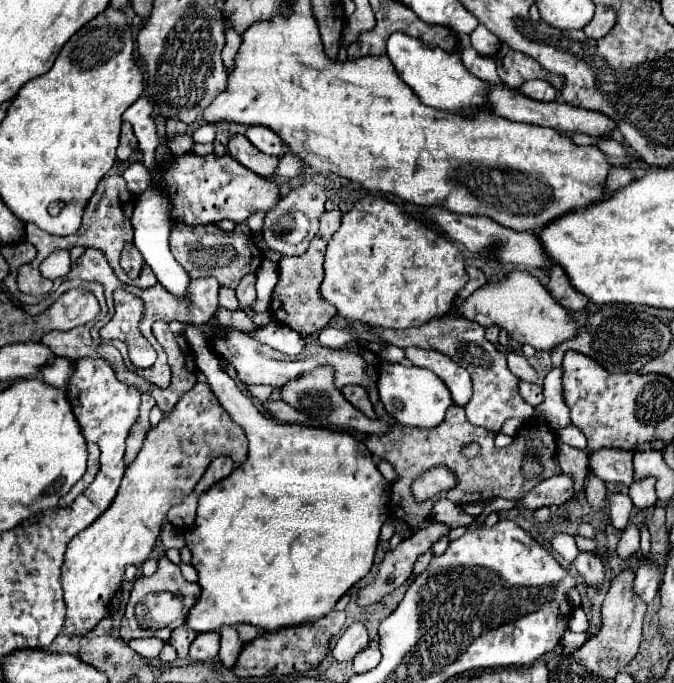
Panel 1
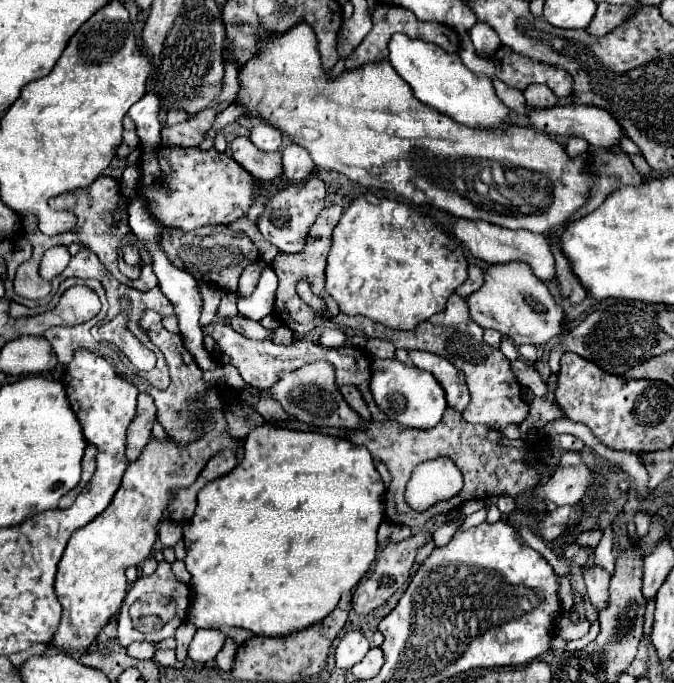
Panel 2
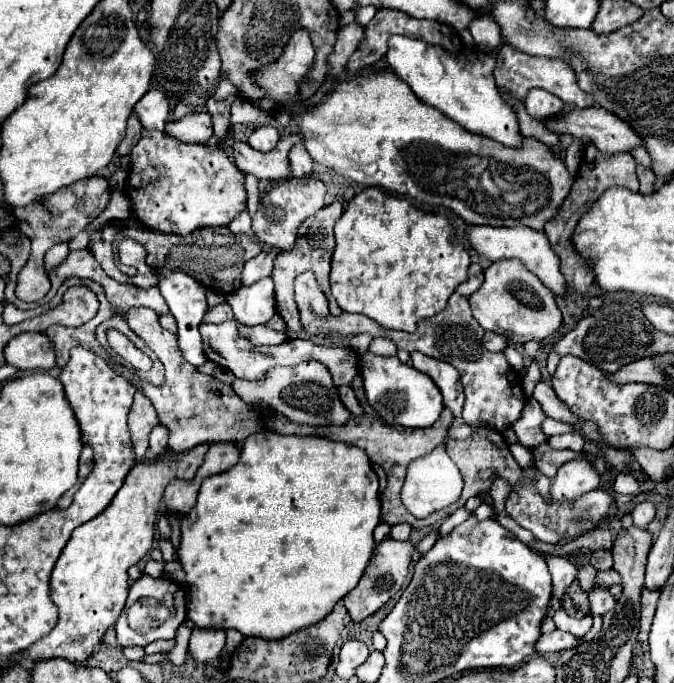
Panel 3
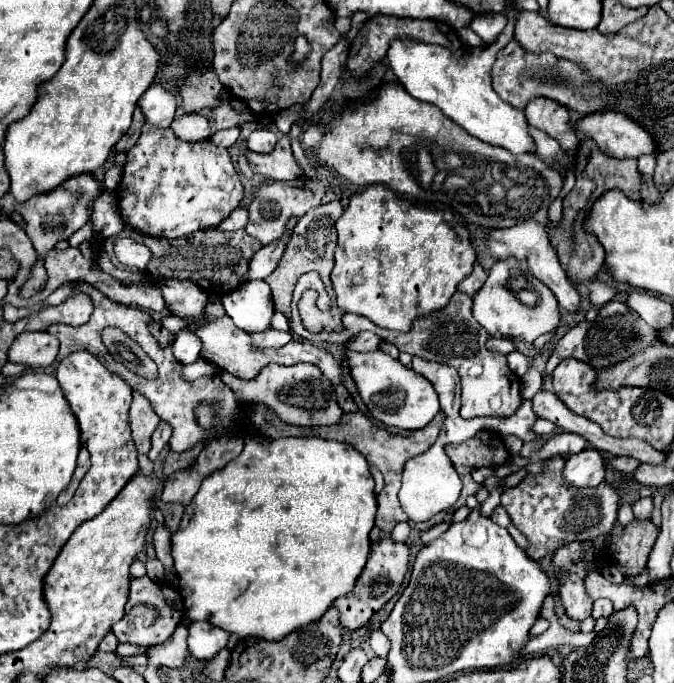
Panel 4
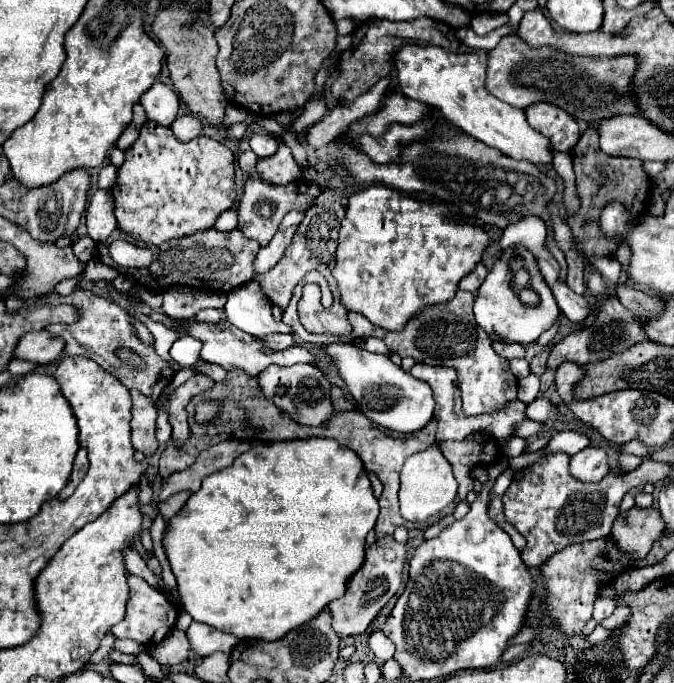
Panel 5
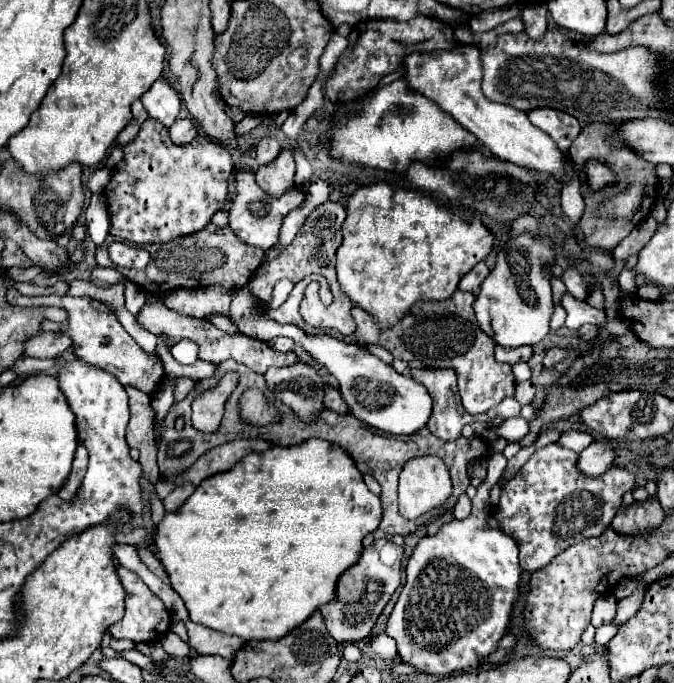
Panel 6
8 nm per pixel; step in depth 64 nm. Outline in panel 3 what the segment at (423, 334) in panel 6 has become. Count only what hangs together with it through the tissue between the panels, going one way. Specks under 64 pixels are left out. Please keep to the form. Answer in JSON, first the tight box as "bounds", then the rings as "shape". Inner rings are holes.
{"bounds":[296,271,526,432],"shape":[[[306,271],[296,278],[296,302],[300,308],[300,320],[308,334],[370,334],[372,338],[388,338],[388,330],[364,314],[332,316],[329,303],[314,280],[312,272]],[[454,292],[448,300],[448,306],[440,314],[422,320],[420,326],[416,328],[416,332],[412,332],[412,334],[392,332],[390,340],[400,350],[406,350],[406,352],[418,350],[432,358],[446,360],[448,364],[452,364],[460,372],[464,392],[466,392],[466,402],[464,402],[464,410],[462,410],[464,422],[466,424],[486,422],[488,426],[496,428],[498,432],[504,432],[522,416],[522,410],[526,404],[526,396],[522,390],[522,378],[506,362],[502,352],[490,352],[484,348],[482,336],[484,336],[484,330],[470,314],[468,298]]]}

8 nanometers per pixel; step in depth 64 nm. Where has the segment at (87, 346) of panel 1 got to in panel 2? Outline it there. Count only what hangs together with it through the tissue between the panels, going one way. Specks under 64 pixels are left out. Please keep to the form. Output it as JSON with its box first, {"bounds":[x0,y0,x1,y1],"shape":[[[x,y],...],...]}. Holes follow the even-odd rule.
{"bounds":[48,318,98,364],"shape":[[[94,318],[92,322],[86,322],[82,326],[74,326],[74,328],[50,328],[48,334],[48,342],[52,344],[54,354],[58,356],[60,364],[68,364],[74,358],[74,352],[84,348],[84,350],[92,350],[96,348],[94,338],[90,336],[90,328],[98,324],[98,318]]]}

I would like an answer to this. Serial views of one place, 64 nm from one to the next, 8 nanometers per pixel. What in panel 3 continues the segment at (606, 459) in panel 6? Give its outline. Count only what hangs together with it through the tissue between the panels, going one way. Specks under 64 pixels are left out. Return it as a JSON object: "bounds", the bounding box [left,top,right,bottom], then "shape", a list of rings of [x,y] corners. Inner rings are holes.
{"bounds":[550,458,600,500],"shape":[[[574,458],[558,468],[556,478],[550,484],[550,496],[554,500],[576,500],[590,490],[598,488],[600,474],[584,458]]]}

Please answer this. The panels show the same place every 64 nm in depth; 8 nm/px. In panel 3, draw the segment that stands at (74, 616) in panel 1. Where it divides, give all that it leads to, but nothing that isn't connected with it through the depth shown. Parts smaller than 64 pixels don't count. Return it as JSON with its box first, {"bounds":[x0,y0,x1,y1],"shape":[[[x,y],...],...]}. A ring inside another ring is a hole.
{"bounds":[24,442,208,662],"shape":[[[202,442],[180,454],[170,452],[148,462],[136,462],[112,504],[96,516],[96,520],[82,524],[72,532],[50,580],[52,600],[60,612],[58,624],[44,640],[38,640],[32,644],[34,648],[24,652],[26,658],[40,660],[60,656],[70,662],[84,662],[92,654],[106,628],[118,620],[124,608],[128,596],[128,568],[138,564],[152,548],[154,524],[168,482],[174,478],[192,480],[204,462],[208,446],[208,442]]]}

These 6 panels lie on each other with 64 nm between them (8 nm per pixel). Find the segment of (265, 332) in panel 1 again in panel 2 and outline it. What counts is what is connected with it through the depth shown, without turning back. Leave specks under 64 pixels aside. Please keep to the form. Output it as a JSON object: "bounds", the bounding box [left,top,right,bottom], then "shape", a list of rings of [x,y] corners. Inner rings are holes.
{"bounds":[272,324,296,346],"shape":[[[280,324],[276,330],[272,330],[272,342],[280,346],[292,346],[296,342],[296,336],[288,326]]]}

